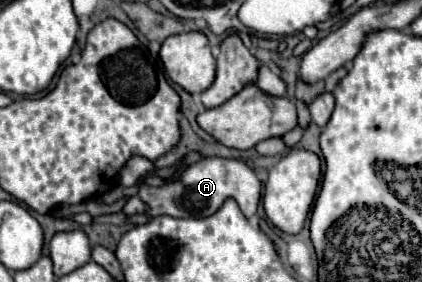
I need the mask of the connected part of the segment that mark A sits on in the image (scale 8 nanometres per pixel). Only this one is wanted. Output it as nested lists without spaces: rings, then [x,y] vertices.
[[[201,158],[199,162],[191,164],[183,174],[181,180],[167,182],[163,186],[149,186],[143,184],[137,190],[137,196],[149,206],[145,214],[149,216],[173,216],[173,218],[205,218],[217,212],[217,208],[227,200],[235,198],[241,212],[251,218],[257,212],[259,196],[261,196],[261,182],[255,172],[239,160],[231,158]]]

